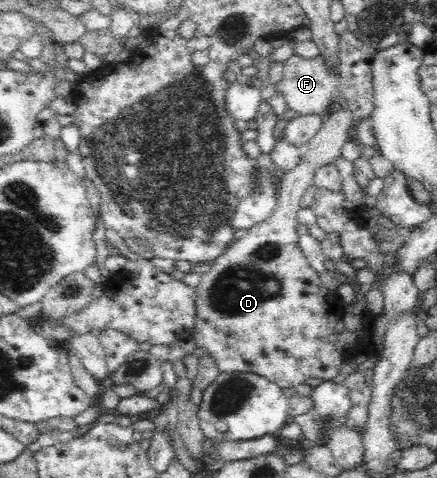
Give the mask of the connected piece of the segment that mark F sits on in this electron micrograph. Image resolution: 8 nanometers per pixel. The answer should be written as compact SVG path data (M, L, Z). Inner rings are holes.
M347 28L338 34L338 40L338 60L336 61L338 72L336 74L331 72L331 68L327 66L321 53L310 59L293 54L281 64L282 75L276 81L276 91L283 95L286 107L298 113L300 117L319 115L325 121L334 113L337 105L349 110L353 116L353 125L347 133L347 141L352 141L359 137L358 126L362 120L372 118L374 103L371 60L379 49L363 42Z

